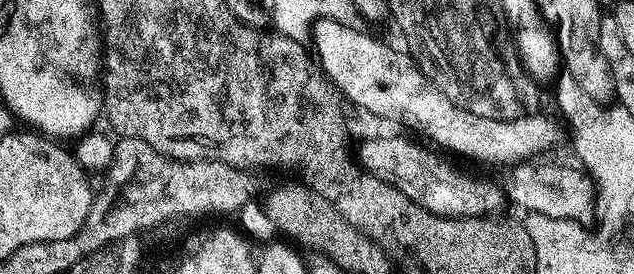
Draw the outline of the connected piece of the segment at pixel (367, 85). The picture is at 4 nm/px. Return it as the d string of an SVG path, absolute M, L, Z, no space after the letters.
M318 18L311 31L311 42L317 45L316 57L328 81L338 91L341 89L359 109L377 118L398 122L414 130L409 131L414 135L422 134L417 135L422 139L430 138L425 140L442 151L450 150L445 151L450 155L458 154L461 158L486 162L489 166L512 168L537 160L533 158L547 153L561 138L562 123L556 117L553 119L545 114L530 112L515 120L491 120L459 108L459 104L447 100L447 96L435 88L408 49L396 50L361 30L344 26L337 18Z

